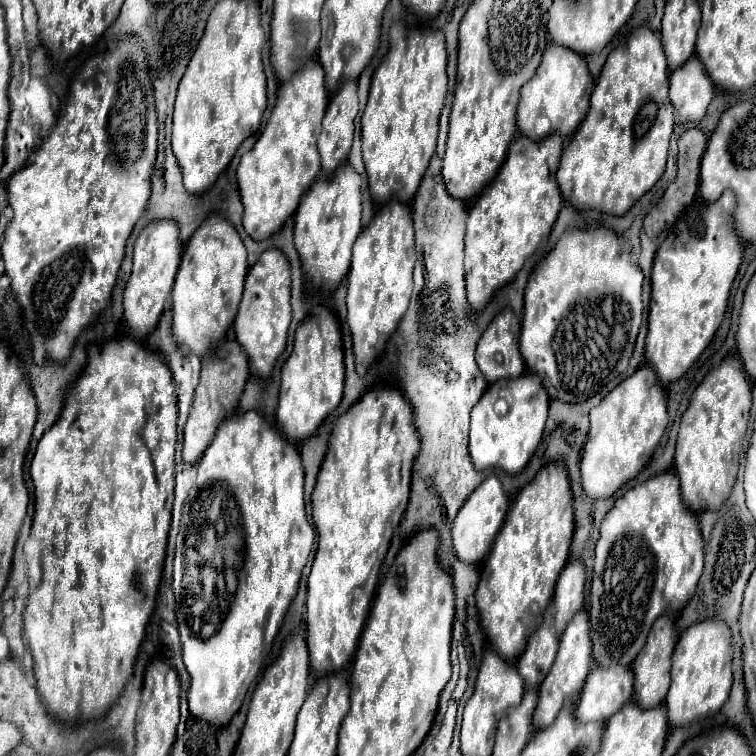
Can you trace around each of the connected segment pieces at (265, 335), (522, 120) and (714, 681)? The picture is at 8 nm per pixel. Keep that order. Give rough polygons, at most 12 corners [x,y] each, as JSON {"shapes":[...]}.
{"shapes":[[[265,250],[245,278],[237,342],[259,378],[285,350],[291,266]],[[549,44],[521,88],[519,130],[573,134],[593,78],[585,56]],[[689,626],[673,652],[673,728],[719,712],[733,682],[731,630]]]}

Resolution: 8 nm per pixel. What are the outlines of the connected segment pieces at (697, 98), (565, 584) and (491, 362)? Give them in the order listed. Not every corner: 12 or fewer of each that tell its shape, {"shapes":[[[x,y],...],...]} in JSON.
{"shapes":[[[697,56],[671,72],[679,122],[699,122],[715,88]],[[571,558],[557,580],[553,602],[559,636],[585,604],[587,572]],[[503,308],[475,362],[489,384],[521,376],[519,318]]]}

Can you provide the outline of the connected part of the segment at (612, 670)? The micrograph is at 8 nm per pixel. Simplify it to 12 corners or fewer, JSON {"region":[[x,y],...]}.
{"region":[[595,666],[577,716],[609,720],[633,694],[633,672]]}

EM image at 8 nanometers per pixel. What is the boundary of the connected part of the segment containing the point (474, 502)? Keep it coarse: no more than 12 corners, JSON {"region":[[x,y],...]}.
{"region":[[489,476],[453,520],[453,550],[479,564],[509,510]]}

